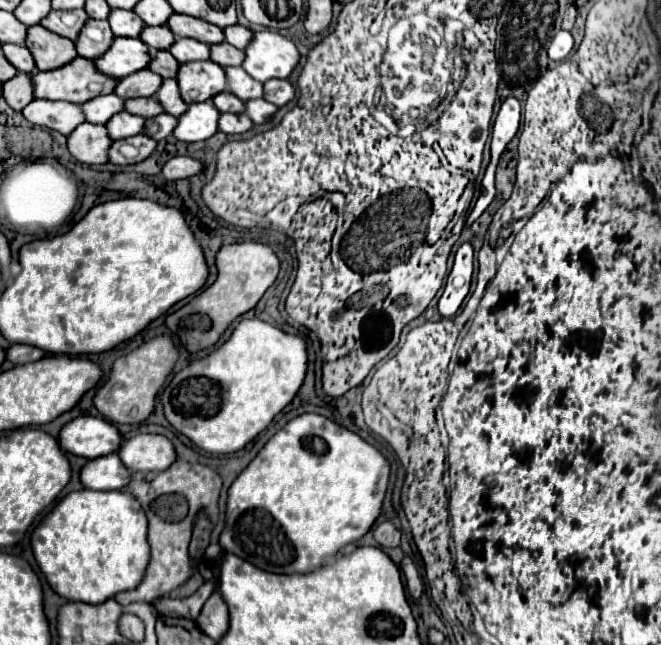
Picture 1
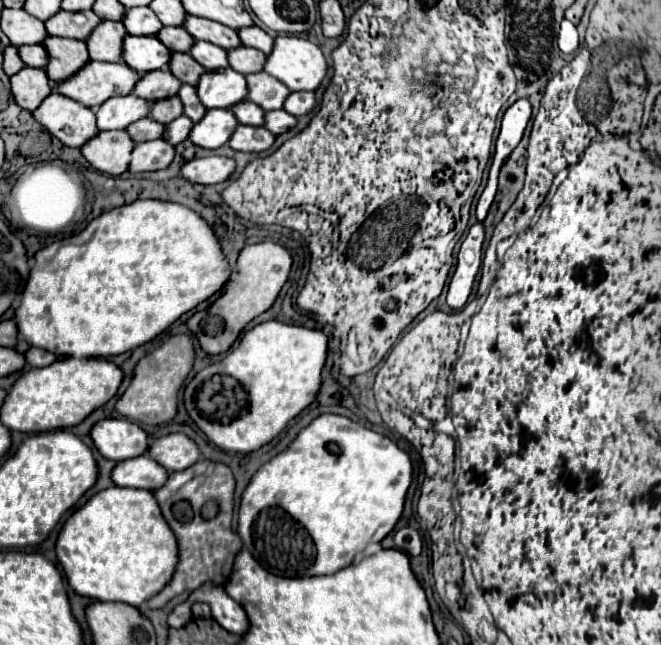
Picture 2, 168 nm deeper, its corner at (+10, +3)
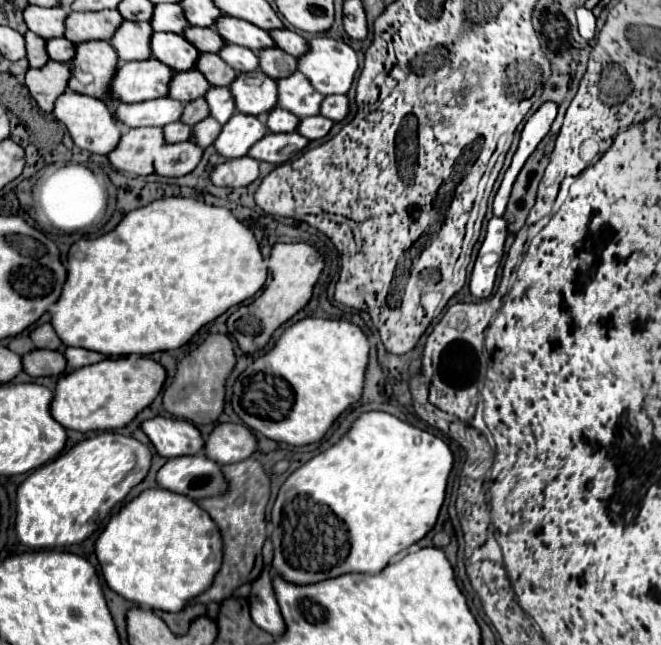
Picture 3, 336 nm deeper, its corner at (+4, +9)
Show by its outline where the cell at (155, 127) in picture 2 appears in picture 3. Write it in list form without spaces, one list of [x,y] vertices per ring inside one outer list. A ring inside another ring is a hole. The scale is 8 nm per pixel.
[[[172,122],[170,126],[164,126],[164,134],[166,134],[166,142],[168,144],[176,144],[176,142],[186,142],[192,136],[192,128],[182,124],[182,122]]]

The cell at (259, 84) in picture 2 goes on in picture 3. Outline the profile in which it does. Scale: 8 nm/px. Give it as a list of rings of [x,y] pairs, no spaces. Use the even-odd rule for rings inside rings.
[[[294,72],[290,78],[278,80],[278,106],[298,118],[318,116],[322,100],[324,96],[314,90],[302,72]]]

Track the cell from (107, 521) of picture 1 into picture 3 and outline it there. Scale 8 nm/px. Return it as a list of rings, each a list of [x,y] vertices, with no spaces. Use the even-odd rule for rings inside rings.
[[[164,488],[144,490],[138,498],[126,502],[120,512],[110,516],[108,524],[100,530],[96,540],[96,556],[102,564],[106,584],[142,608],[164,612],[182,612],[192,598],[200,596],[212,586],[214,576],[222,566],[222,548],[222,534],[218,526],[214,528],[210,514],[206,514],[206,510],[200,508],[196,500]]]

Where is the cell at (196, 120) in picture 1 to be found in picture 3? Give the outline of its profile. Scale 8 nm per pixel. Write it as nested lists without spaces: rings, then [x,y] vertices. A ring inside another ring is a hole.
[[[236,112],[230,122],[222,126],[220,136],[216,138],[214,146],[218,154],[222,154],[228,160],[248,156],[248,150],[254,146],[254,142],[262,140],[268,134],[266,124],[260,118],[250,118],[250,114]]]

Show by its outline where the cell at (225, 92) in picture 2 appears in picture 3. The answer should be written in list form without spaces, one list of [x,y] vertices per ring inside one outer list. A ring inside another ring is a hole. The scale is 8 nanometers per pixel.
[[[264,72],[240,74],[230,86],[236,108],[244,114],[260,116],[278,106],[278,84]]]

